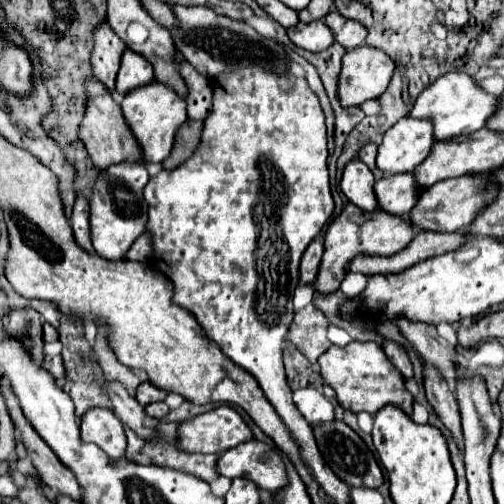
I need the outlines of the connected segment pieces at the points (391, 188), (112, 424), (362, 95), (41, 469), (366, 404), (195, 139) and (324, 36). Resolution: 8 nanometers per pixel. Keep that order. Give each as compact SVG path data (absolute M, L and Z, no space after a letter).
M399 173L383 177L375 183L375 195L379 199L379 207L387 213L405 217L411 213L411 205L415 203L415 197L419 197L423 189L415 189L415 177L411 173Z
M89 409L81 417L81 441L95 443L111 461L125 457L127 439L123 425L109 409Z
M363 45L363 47L355 47L355 49L347 51L343 57L343 69L339 75L339 101L341 101L341 105L343 107L361 105L367 99L379 97L387 89L393 73L395 73L395 61L391 61L391 57L387 57L381 49Z
M3 393L5 395L5 403L9 409L9 415L15 423L15 427L21 433L21 441L27 447L27 453L33 461L33 467L37 469L39 477L43 479L43 483L47 487L51 487L53 491L57 491L59 495L67 495L71 499L79 499L81 501L81 485L79 481L75 481L75 473L71 473L71 469L67 469L59 457L55 457L53 449L39 437L39 433L35 433L35 429L31 427L31 423L23 417L21 409L19 409L19 401L13 393Z
M351 341L345 347L331 345L319 357L319 365L321 365L321 377L325 379L327 385L335 389L337 399L345 409L353 413L359 411L375 413L385 405L399 405L407 415L413 413L413 395L405 389L405 379L395 369L395 365L387 361L387 355L383 353L381 345L373 341L369 343Z
M187 119L183 123L183 129L179 129L179 133L175 137L175 149L171 151L171 157L167 157L167 161L163 161L163 169L171 171L171 169L179 167L181 163L185 163L199 147L201 133L203 133L203 121Z
M323 19L289 27L287 35L297 47L303 47L313 53L329 49L335 43L335 37L331 37L331 29L327 29L327 23Z

